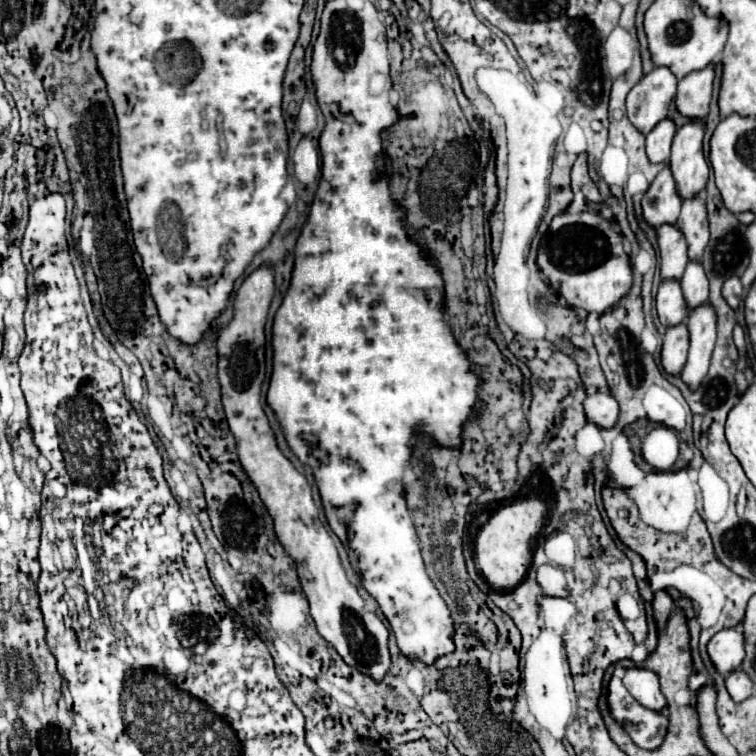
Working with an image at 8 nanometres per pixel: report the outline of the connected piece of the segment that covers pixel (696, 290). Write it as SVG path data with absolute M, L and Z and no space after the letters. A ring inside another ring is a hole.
M691 260L685 268L685 274L681 276L683 294L687 296L689 310L695 308L695 304L703 304L709 298L709 280L703 270L701 260Z

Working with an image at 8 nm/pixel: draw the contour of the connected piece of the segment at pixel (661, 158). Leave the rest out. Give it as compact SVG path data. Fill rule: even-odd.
M663 118L647 134L647 156L651 162L667 162L669 160L675 132L677 132L675 122L671 118Z

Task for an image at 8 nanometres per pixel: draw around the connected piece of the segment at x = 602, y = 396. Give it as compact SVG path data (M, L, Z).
M597 392L593 396L587 396L585 402L585 414L587 414L587 420L597 424L599 428L613 428L619 420L619 404L617 400L607 394L607 392Z

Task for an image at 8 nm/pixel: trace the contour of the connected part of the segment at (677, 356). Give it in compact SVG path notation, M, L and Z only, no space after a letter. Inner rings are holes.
M681 322L677 326L667 328L663 336L663 352L661 352L661 362L665 372L679 374L683 370L683 364L687 360L687 348L689 348L687 324Z

